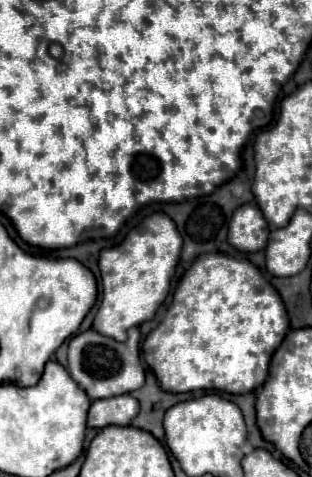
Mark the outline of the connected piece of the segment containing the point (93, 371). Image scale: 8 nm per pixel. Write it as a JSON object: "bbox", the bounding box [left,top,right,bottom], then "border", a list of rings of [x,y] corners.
{"bbox":[68,327,144,401],"border":[[[132,327],[128,331],[128,339],[124,343],[114,341],[110,337],[102,337],[92,329],[74,335],[68,345],[68,373],[92,401],[140,389],[144,385],[144,367],[140,363],[138,327]]]}

